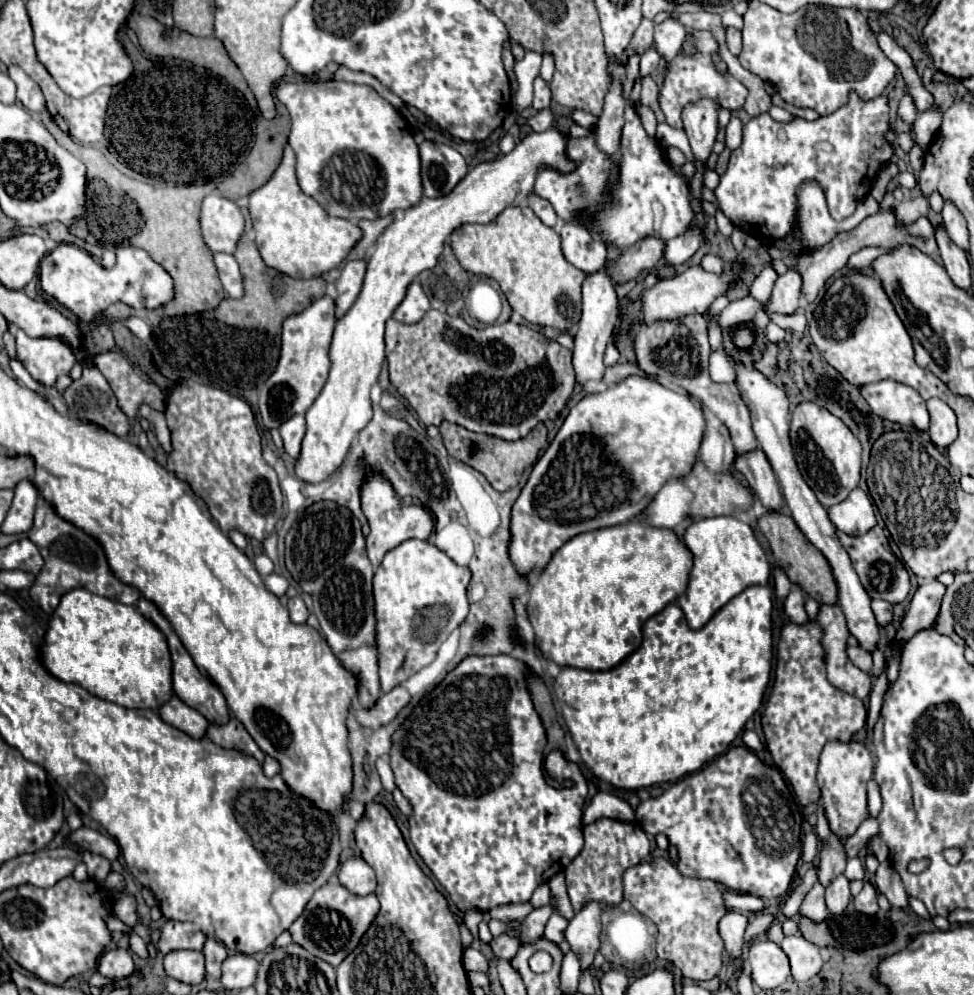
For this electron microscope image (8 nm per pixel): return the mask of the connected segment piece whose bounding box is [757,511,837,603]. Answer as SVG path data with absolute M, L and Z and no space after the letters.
M767 511L757 519L759 533L763 533L769 541L769 549L773 555L775 567L783 569L793 585L799 585L807 595L811 595L819 603L833 603L837 601L837 585L833 581L833 573L825 561L825 557L809 543L809 539L801 533L797 523L779 511Z

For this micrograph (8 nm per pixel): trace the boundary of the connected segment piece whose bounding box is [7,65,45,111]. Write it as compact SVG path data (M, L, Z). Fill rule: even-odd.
M11 65L7 69L7 73L15 81L15 85L17 85L17 99L29 111L41 111L41 109L45 109L45 99L43 99L43 93L41 93L39 85L19 65Z

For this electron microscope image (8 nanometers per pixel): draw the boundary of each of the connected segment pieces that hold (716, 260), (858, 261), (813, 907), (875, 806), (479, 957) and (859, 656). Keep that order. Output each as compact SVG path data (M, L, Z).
M707 253L707 255L701 259L701 267L707 269L707 271L721 271L721 269L723 269L723 259L721 259L719 255Z
M867 247L867 249L861 249L861 251L857 251L855 255L851 255L849 257L849 261L847 261L847 269L853 269L853 271L867 271L867 267L871 265L871 261L875 259L875 257L879 257L881 253L887 253L889 249L879 249L879 247Z
M817 881L813 889L805 895L803 905L801 905L801 915L809 917L813 921L823 921L827 919L827 905L825 905L825 887Z
M871 779L867 785L867 801L869 801L869 817L877 817L881 811L881 795L877 783Z
M467 947L463 953L463 967L465 970L483 971L483 973L487 973L489 963L487 963L487 958L481 951L477 951L473 947Z
M849 647L847 653L849 653L849 659L851 659L853 663L871 663L871 655L869 655L869 651L863 649L863 647Z

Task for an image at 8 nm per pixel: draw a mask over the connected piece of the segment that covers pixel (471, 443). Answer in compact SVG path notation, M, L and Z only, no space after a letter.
M447 421L441 423L439 431L443 435L443 443L445 443L449 455L453 459L459 459L465 465L473 467L475 471L483 473L485 479L491 483L491 487L497 489L497 491L507 491L507 489L515 487L519 483L523 471L537 461L539 451L547 443L547 427L543 423L537 425L533 429L533 433L529 433L527 437L517 439L517 441L505 441L505 439L485 435L485 433L471 433L467 429L463 429L459 425L453 425L453 423L447 423Z

